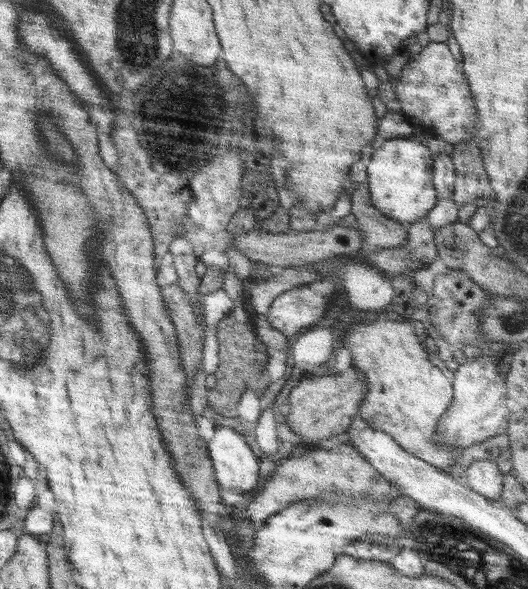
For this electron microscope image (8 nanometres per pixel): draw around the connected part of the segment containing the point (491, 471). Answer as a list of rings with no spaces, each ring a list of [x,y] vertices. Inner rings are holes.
[[[477,460],[466,469],[465,479],[472,490],[476,490],[482,496],[496,500],[501,497],[503,474],[500,472],[496,460]]]

